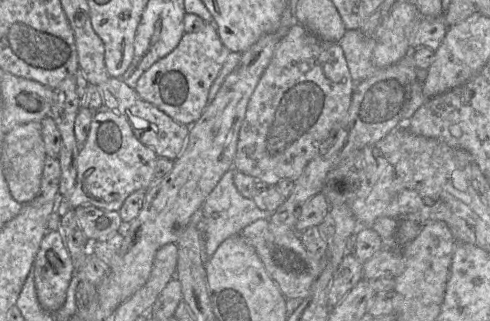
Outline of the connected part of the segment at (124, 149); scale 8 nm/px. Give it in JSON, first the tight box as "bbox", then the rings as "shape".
{"bbox":[55,110,158,217],"shape":[[[112,110],[93,111],[94,116],[85,142],[81,145],[77,158],[77,177],[69,198],[58,195],[55,212],[61,217],[69,210],[79,206],[94,206],[103,211],[119,211],[128,196],[139,190],[148,190],[153,184],[153,175],[158,156],[148,146],[142,144],[134,135],[127,120]]]}

